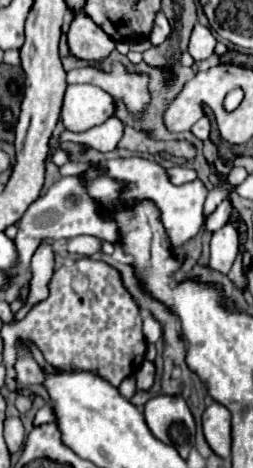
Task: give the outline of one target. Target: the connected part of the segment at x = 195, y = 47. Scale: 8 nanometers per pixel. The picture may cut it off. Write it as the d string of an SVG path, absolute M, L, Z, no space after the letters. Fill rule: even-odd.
M196 24L190 36L190 46L188 46L188 52L192 54L192 58L206 60L214 54L214 48L216 48L216 38L212 36L212 32L206 26Z

